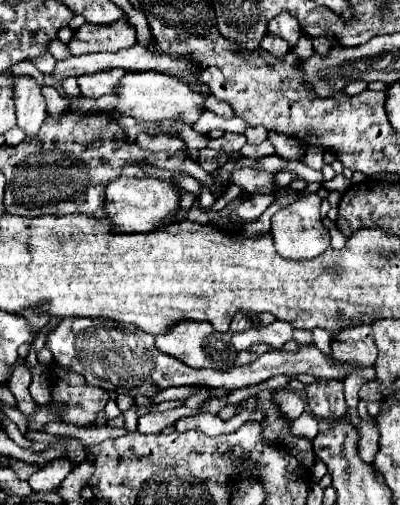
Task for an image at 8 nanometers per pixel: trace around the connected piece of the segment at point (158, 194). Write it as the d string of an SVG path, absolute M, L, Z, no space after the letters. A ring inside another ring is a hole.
M117 178L105 188L105 210L115 232L147 232L163 224L167 216L177 212L179 194L173 190L173 182L157 178Z

